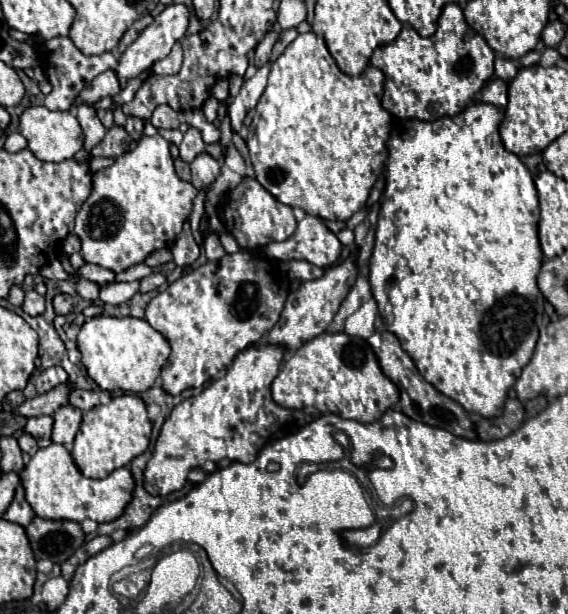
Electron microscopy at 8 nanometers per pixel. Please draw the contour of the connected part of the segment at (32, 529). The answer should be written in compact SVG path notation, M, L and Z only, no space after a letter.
M34 518L26 528L26 534L36 558L48 558L58 564L68 560L84 544L80 524L72 520Z

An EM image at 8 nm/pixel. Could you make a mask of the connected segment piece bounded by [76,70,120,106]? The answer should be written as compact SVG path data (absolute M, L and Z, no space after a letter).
M106 70L100 76L96 76L88 88L82 90L82 94L78 96L76 104L92 106L96 100L100 100L104 96L112 96L114 98L118 92L120 92L120 80L118 80L116 72L114 70Z

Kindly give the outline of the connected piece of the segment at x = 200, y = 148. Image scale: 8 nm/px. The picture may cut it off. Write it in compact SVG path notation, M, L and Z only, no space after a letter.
M190 128L190 130L184 134L184 140L182 140L182 144L180 144L180 160L190 164L198 154L204 152L204 146L206 146L206 144L204 144L204 140L202 140L200 130Z

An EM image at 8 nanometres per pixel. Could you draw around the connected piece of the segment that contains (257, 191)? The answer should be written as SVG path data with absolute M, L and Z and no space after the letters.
M244 178L240 186L228 192L228 196L222 200L222 214L226 220L226 228L244 250L262 248L274 240L286 240L296 230L296 218L292 214L292 208L274 200L274 196L270 196L270 192L266 192L256 182L256 178Z

